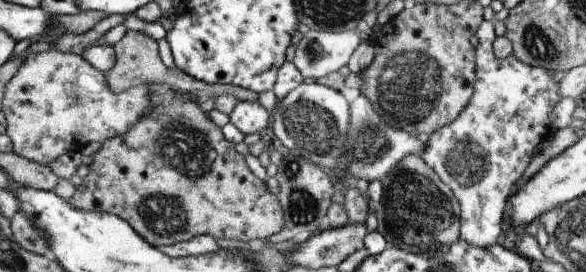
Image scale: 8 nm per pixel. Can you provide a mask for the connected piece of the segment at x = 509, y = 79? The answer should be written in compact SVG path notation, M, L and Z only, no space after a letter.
M482 20L475 33L477 80L473 81L474 97L469 97L470 105L461 109L462 117L458 117L454 125L445 125L428 136L419 153L422 161L453 191L459 205L459 237L482 249L497 243L496 238L501 233L502 211L510 188L524 173L532 156L540 151L544 139L553 133L549 128L549 115L562 99L553 71L518 61L512 54L502 59L493 54L493 25L494 20Z

